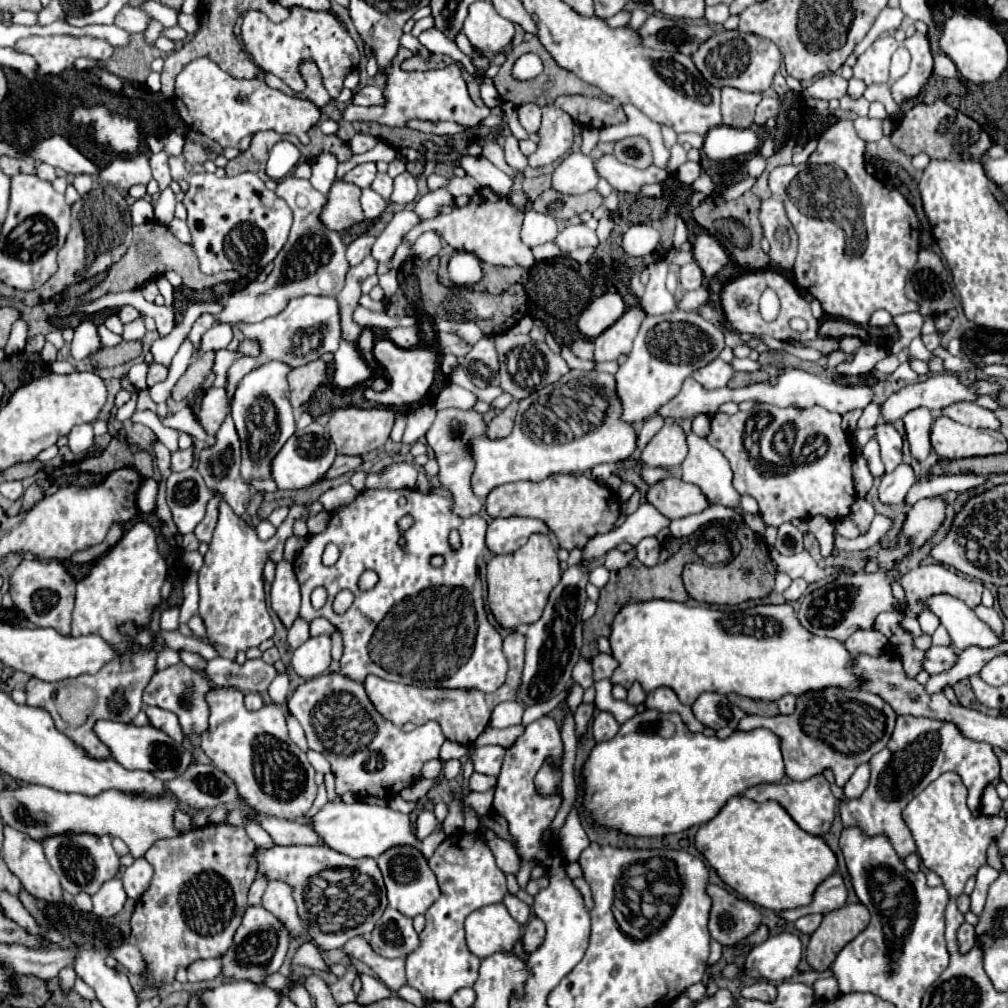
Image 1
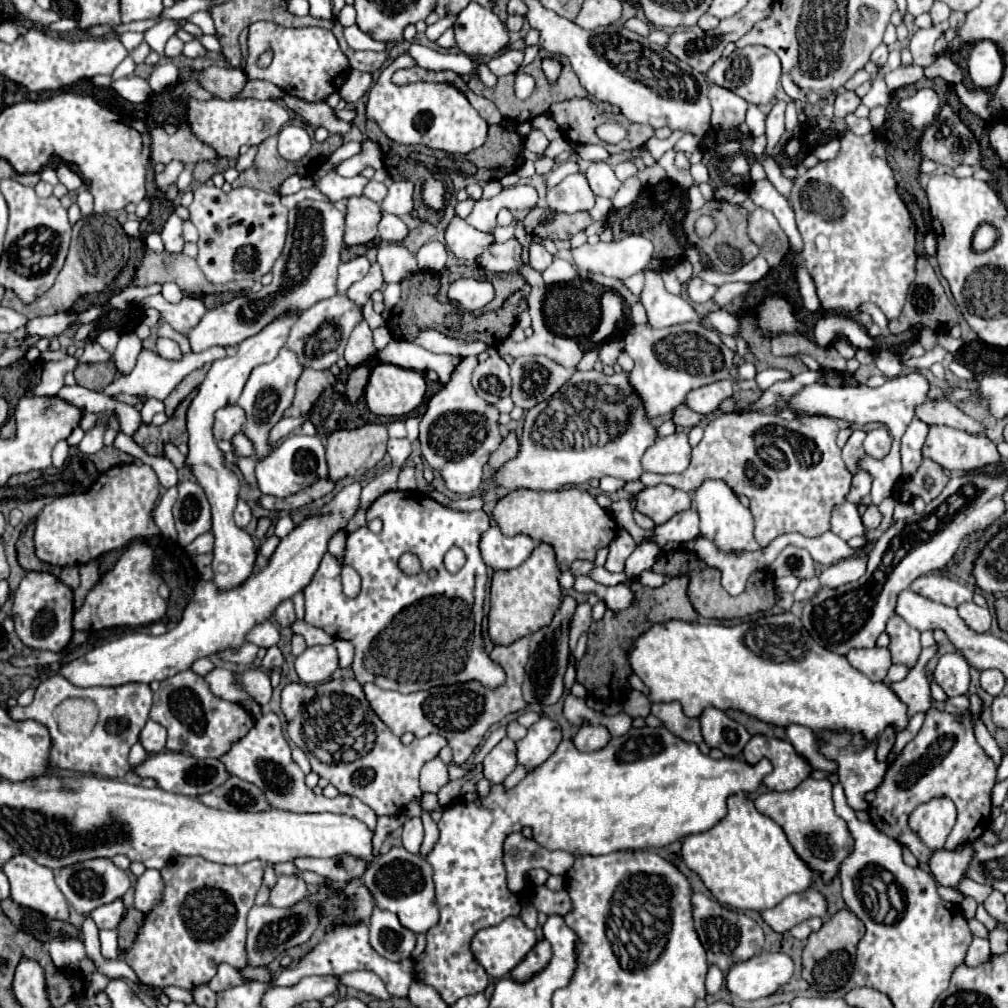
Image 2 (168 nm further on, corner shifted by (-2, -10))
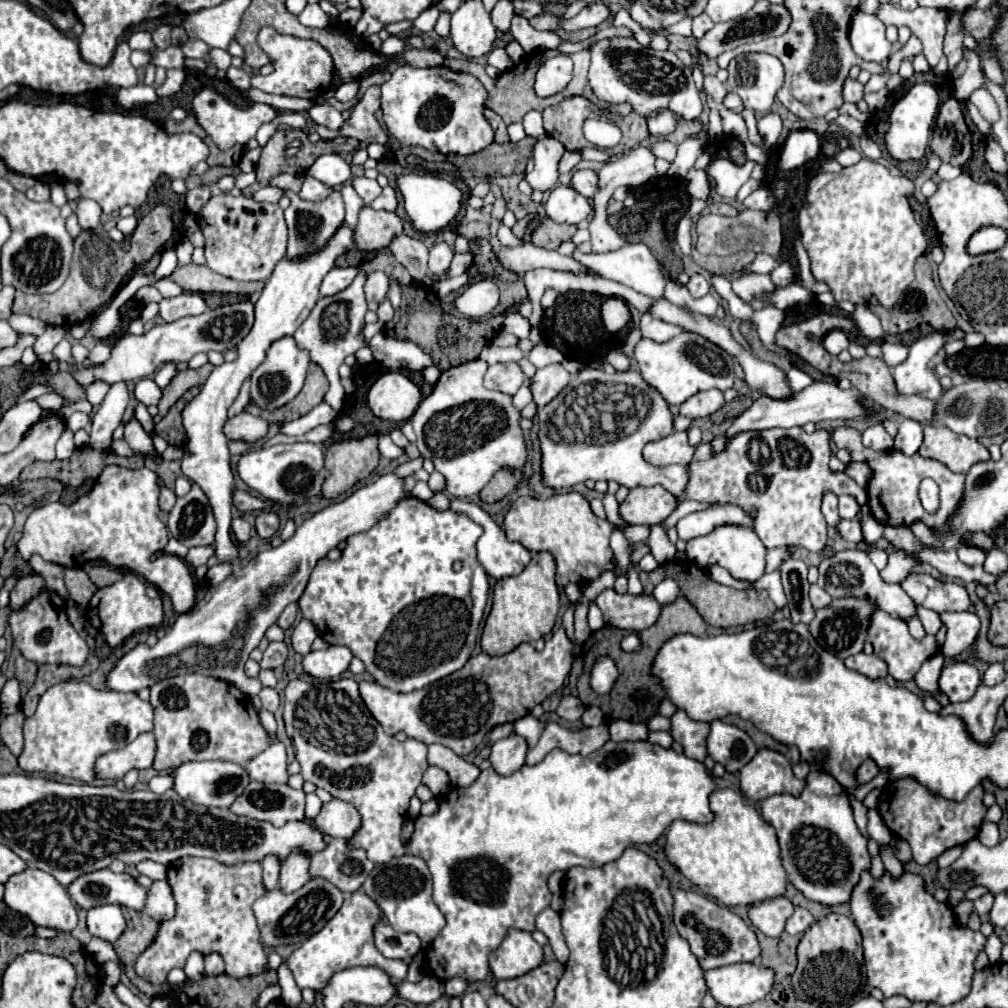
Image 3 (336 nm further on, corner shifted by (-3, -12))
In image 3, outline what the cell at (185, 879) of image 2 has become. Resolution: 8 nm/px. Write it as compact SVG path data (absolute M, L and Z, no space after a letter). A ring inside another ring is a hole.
M184 856L168 866L168 884L170 884L174 900L176 900L176 916L172 920L164 920L160 924L154 942L134 962L134 970L138 976L142 976L142 980L146 980L150 984L164 984L168 972L172 968L184 968L184 964L192 952L200 952L204 956L218 952L226 962L228 976L234 976L234 978L252 976L266 968L268 958L258 940L258 926L256 926L256 918L252 914L254 900L258 900L264 894L262 868L258 862L246 862L240 866L222 866L220 862L210 860L210 858Z

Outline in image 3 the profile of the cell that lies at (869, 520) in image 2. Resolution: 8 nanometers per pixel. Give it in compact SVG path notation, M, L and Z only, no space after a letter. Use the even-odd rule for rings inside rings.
M854 518L854 520L842 520L838 524L838 532L842 534L844 540L856 542L856 544L862 542L862 526L860 526L860 520L858 518Z

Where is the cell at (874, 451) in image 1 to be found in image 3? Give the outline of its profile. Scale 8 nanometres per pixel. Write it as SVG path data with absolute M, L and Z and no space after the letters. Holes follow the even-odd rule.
M840 496L838 498L840 504L838 504L838 510L840 510L840 516L846 518L846 520L852 520L858 516L860 508L858 508L858 502L854 500L854 496Z

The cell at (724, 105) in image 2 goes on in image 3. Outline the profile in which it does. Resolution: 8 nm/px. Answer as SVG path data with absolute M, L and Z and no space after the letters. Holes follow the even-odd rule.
M706 76L706 78L704 78L704 90L706 90L706 94L708 94L716 104L722 104L724 98L726 98L726 94L728 94L726 84L722 84L716 76Z

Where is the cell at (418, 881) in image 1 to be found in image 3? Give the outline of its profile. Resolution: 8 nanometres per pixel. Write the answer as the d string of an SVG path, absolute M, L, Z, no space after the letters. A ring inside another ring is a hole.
M412 854L392 858L386 864L378 864L362 886L364 894L370 896L378 908L384 912L384 918L398 932L414 932L422 940L422 948L428 948L434 936L444 928L444 916L432 900L432 878L426 862Z

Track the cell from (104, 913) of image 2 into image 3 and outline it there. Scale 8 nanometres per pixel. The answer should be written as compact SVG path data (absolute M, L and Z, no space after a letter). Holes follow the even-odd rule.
M106 904L88 910L88 930L92 936L104 938L108 942L116 942L116 938L124 932L124 928L126 928L126 920L118 904Z

